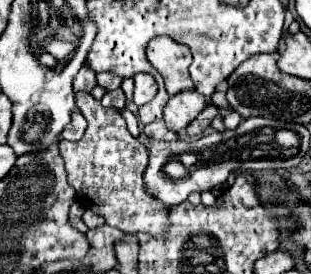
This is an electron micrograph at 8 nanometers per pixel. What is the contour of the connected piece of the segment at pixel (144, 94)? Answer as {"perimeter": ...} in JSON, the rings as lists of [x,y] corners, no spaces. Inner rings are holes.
{"perimeter":[[[137,73],[137,75],[133,77],[133,81],[135,81],[133,101],[135,101],[137,107],[139,107],[139,105],[145,105],[147,101],[151,101],[151,99],[155,97],[155,93],[157,93],[157,83],[155,83],[155,79],[153,79],[151,75],[147,75],[147,73]]]}

